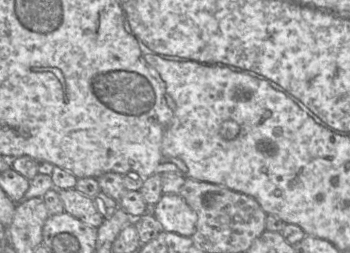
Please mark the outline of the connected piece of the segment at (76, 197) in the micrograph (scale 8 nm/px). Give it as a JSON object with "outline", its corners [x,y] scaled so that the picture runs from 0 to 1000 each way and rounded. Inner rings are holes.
{"outline":[[[214,743],[166,755],[189,842],[271,901],[297,877],[297,858],[277,834],[260,779],[223,759]]]}

